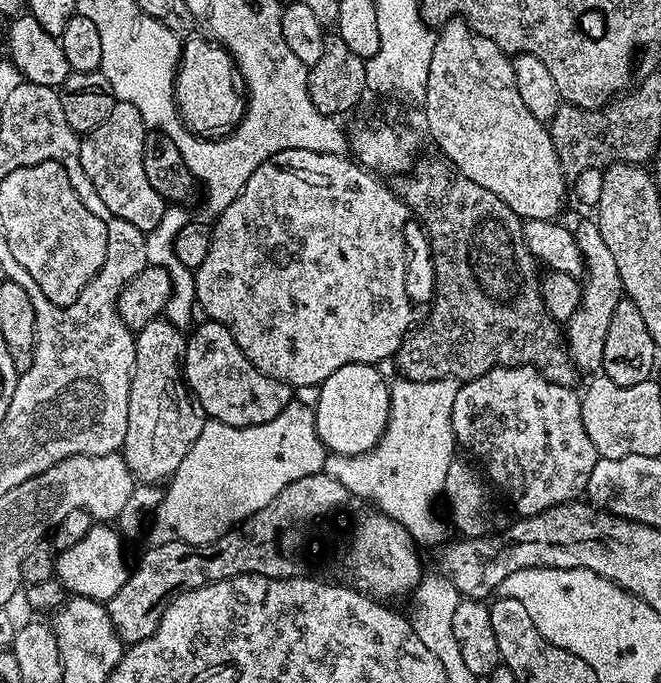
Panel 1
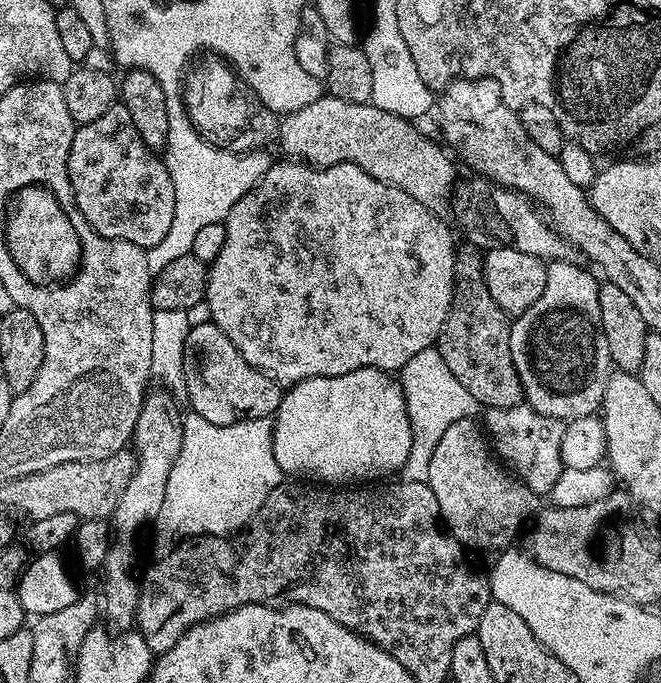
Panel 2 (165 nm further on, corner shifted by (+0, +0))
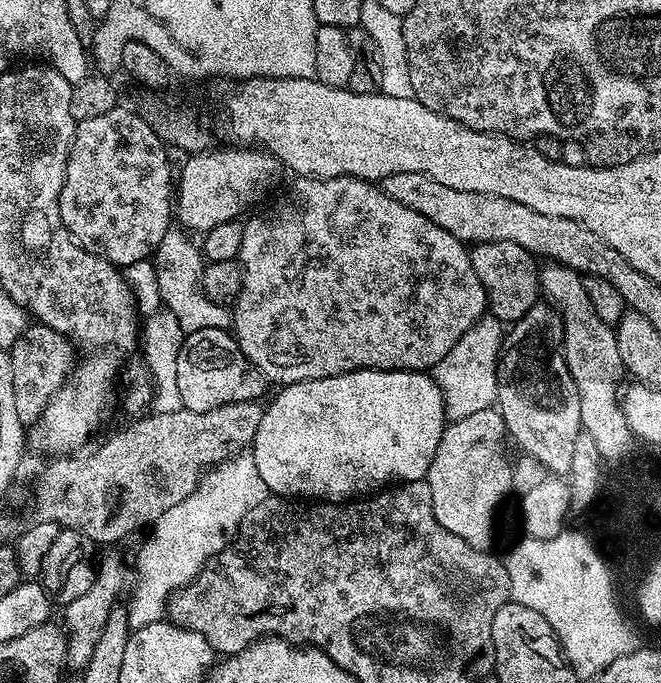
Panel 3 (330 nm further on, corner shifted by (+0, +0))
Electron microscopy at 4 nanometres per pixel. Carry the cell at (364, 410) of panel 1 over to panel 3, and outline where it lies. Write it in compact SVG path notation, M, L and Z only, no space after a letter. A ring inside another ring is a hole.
M363 368L357 372L343 372L330 378L286 384L279 390L281 392L272 401L267 401L262 414L262 422L258 422L258 434L254 434L250 445L252 461L258 473L262 474L269 493L285 498L311 498L316 502L351 502L357 498L367 497L377 490L387 489L397 482L422 480L427 477L431 460L434 458L435 450L438 448L439 440L446 427L442 390L438 390L438 386L427 371L383 372L377 368Z

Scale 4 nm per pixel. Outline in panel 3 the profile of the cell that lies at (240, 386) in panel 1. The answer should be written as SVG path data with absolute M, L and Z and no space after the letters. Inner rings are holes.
M223 328L185 335L178 354L177 380L183 407L192 412L214 410L230 402L259 401L266 385L264 375L242 354L235 335Z

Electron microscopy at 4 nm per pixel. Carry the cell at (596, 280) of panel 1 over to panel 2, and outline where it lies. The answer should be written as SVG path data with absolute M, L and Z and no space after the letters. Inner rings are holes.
M569 259L551 261L541 297L509 325L511 360L524 388L524 400L528 407L538 410L538 414L565 422L601 411L610 369L613 367L610 346L606 346L606 334L600 325L602 310L598 310L598 290L601 281L572 263Z

